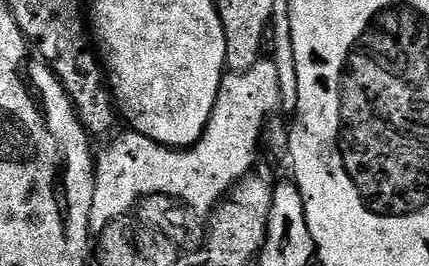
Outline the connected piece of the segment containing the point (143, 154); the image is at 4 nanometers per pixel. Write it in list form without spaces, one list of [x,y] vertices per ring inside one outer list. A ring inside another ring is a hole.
[[[261,59],[250,67],[250,71],[234,73],[225,72],[220,81],[220,90],[214,103],[214,111],[206,123],[204,134],[195,145],[188,148],[168,148],[160,145],[141,133],[124,131],[121,137],[113,136],[104,150],[94,157],[94,203],[90,207],[90,218],[104,217],[105,222],[114,221],[117,217],[127,217],[139,206],[145,197],[166,195],[188,206],[199,215],[207,214],[216,208],[233,187],[243,177],[253,172],[256,152],[260,149],[260,136],[264,133],[264,124],[275,113],[281,112],[280,88],[278,87],[278,67],[274,67],[271,59]]]

